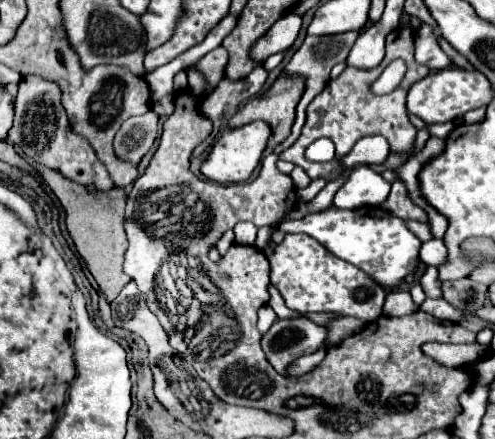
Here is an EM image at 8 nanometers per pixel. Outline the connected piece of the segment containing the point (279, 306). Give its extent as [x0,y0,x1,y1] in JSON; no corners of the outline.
[268,284,301,319]

